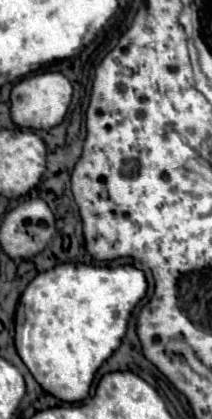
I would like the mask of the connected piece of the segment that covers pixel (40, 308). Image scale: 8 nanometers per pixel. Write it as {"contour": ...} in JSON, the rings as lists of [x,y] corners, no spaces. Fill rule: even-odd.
{"contour":[[[58,264],[38,274],[20,296],[18,308],[24,308],[24,320],[16,326],[16,350],[36,382],[62,402],[80,402],[88,396],[96,370],[120,346],[134,306],[144,298],[146,276],[132,264],[124,266],[88,266]]]}

